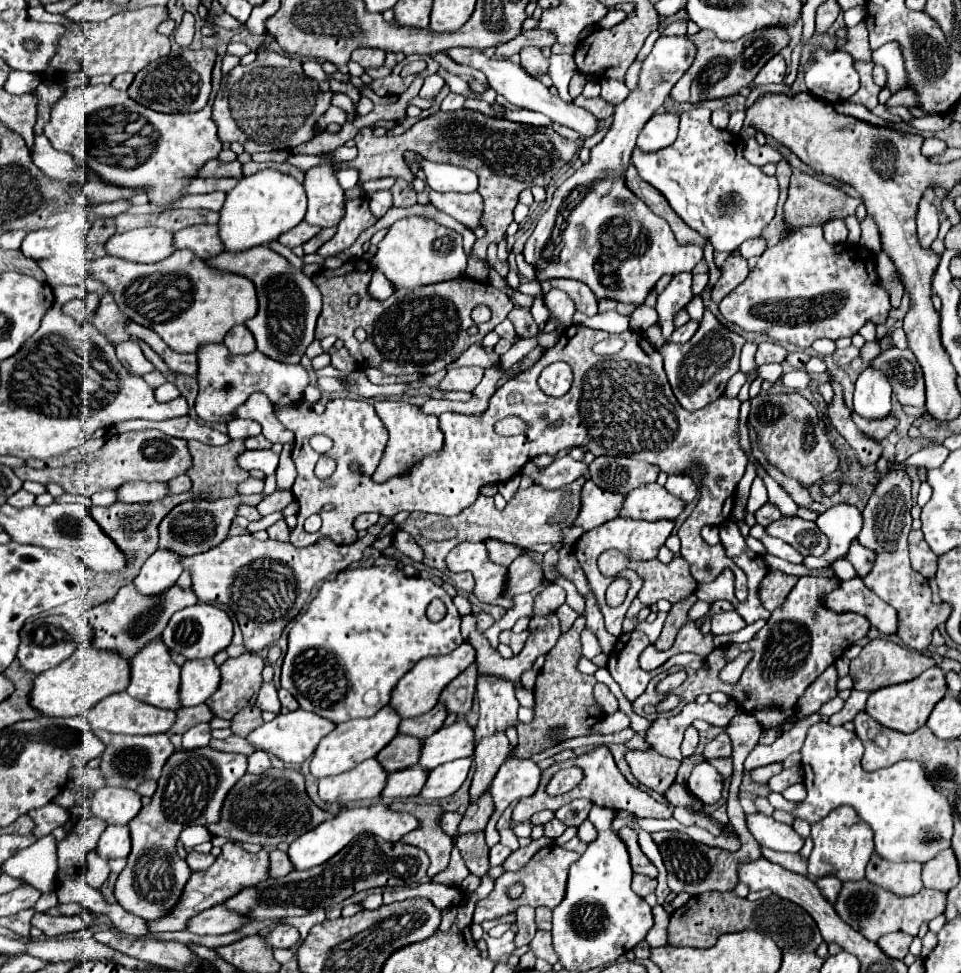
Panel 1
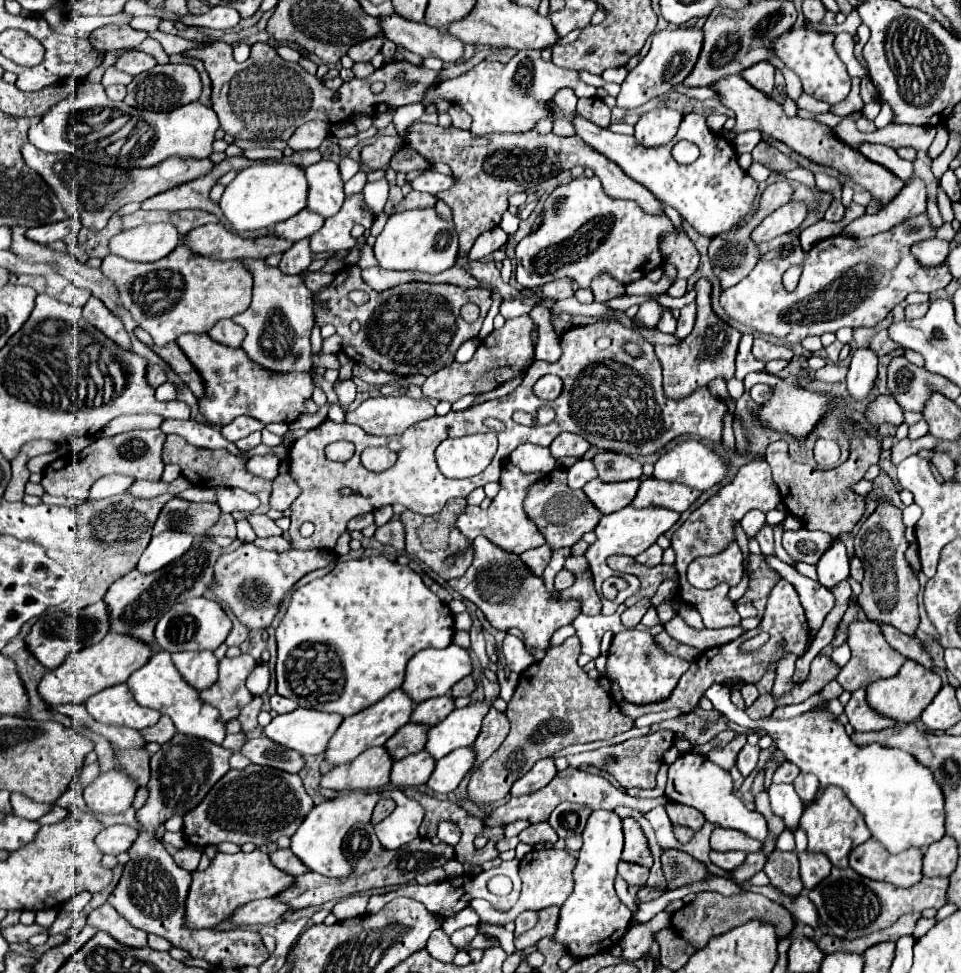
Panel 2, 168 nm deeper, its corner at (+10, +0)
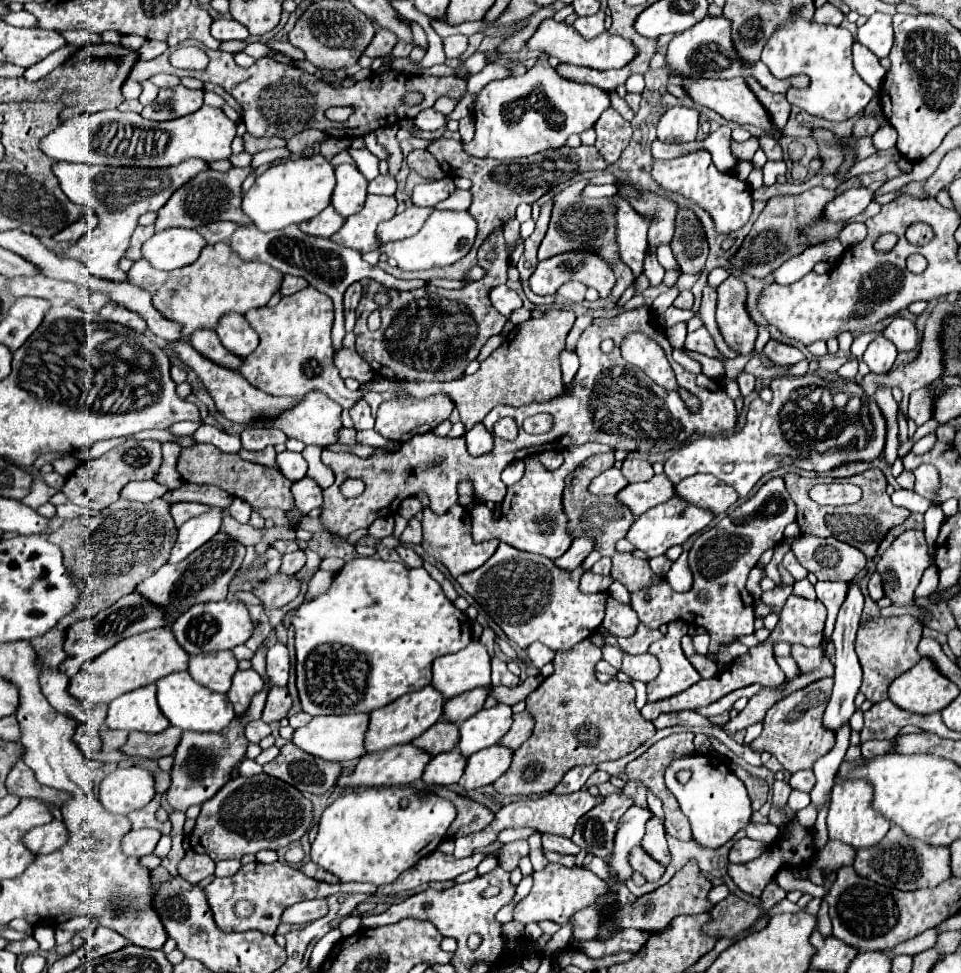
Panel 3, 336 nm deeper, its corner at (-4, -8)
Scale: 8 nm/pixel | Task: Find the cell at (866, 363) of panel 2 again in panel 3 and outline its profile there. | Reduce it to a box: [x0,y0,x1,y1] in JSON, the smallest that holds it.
[862,337,896,375]

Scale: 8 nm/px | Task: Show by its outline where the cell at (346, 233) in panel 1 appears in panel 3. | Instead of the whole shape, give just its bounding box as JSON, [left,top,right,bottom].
[334,195,396,253]

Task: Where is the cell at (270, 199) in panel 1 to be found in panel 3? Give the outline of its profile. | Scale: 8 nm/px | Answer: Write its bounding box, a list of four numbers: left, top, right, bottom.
[242,153,334,231]

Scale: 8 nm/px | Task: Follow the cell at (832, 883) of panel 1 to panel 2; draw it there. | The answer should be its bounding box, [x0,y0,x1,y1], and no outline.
[798,851,832,895]

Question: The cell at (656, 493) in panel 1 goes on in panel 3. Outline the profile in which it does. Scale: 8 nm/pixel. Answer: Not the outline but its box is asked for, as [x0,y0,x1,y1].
[676,475,738,515]

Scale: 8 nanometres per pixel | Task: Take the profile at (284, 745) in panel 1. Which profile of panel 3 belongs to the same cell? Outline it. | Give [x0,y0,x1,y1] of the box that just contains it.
[292,715,368,761]

